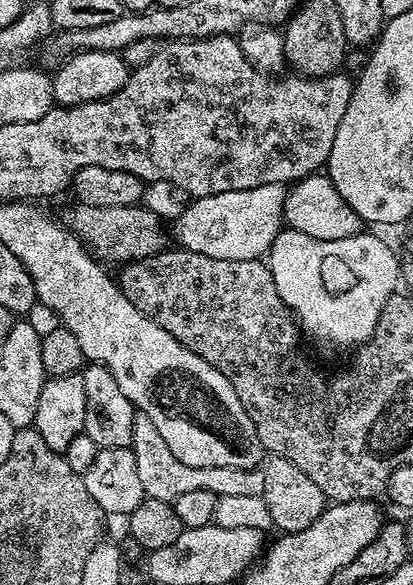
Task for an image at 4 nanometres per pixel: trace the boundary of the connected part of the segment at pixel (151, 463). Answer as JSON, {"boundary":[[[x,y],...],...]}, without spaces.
{"boundary":[[[136,414],[133,421],[133,437],[130,445],[133,457],[137,457],[137,474],[141,480],[141,489],[148,499],[174,503],[181,493],[189,493],[190,490],[209,489],[214,495],[252,496],[263,494],[265,489],[265,477],[259,467],[253,469],[233,469],[232,467],[194,467],[185,465],[185,461],[177,461],[165,445],[161,433],[157,433],[157,425],[149,421],[149,417]]]}

